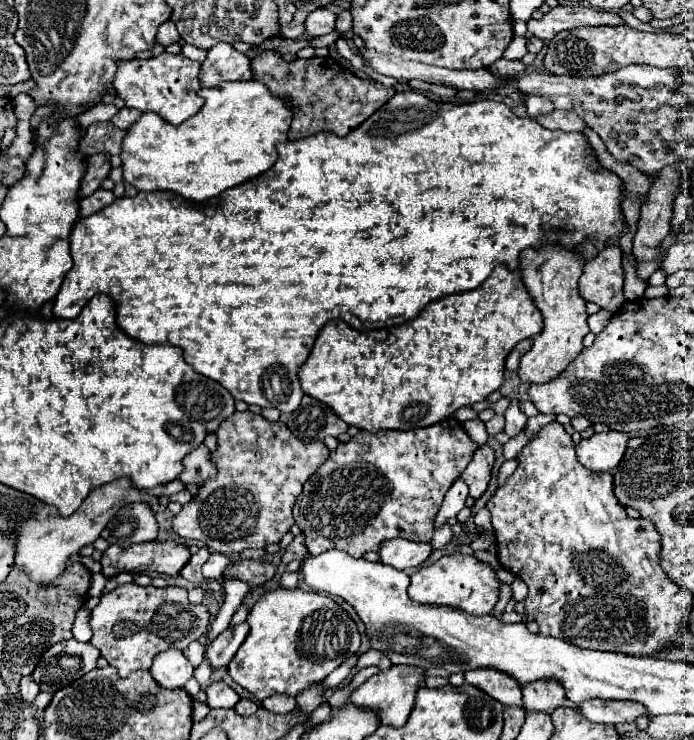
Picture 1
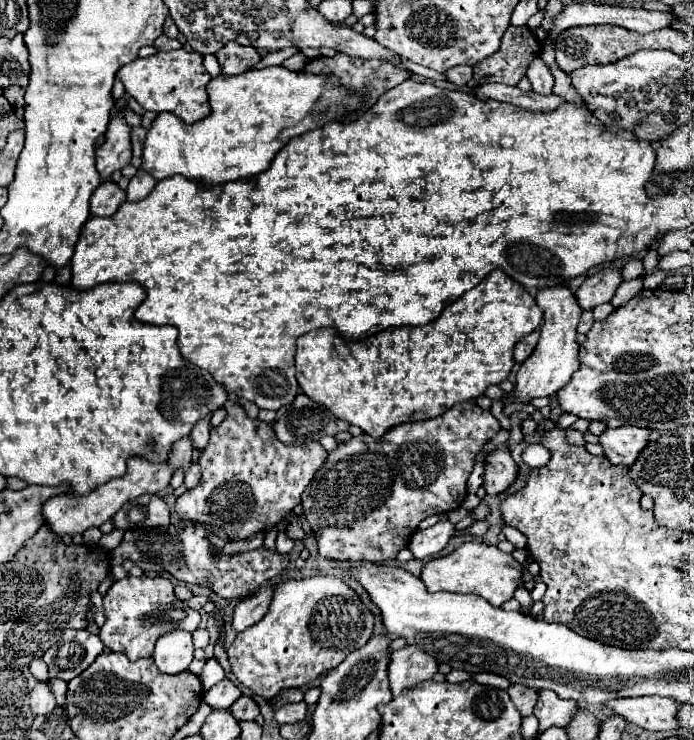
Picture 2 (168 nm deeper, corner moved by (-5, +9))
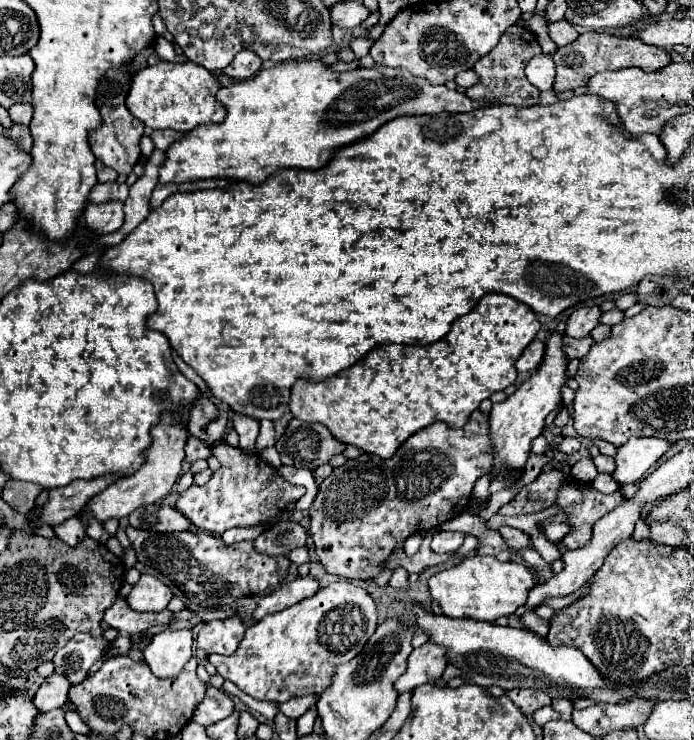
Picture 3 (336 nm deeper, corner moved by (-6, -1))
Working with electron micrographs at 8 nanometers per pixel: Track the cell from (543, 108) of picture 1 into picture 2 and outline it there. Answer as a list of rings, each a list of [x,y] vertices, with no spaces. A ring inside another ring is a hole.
[[[540,57],[536,61],[532,61],[526,77],[530,79],[534,93],[540,93],[540,95],[550,95],[552,93],[554,77],[552,77],[552,73],[548,71],[548,67],[544,65],[544,61]]]

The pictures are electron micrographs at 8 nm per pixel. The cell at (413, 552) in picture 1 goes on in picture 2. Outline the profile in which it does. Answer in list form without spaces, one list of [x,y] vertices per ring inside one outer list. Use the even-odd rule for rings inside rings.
[[[436,523],[434,527],[416,531],[408,543],[408,549],[414,553],[416,559],[426,559],[426,557],[442,551],[452,535],[454,535],[452,523]]]

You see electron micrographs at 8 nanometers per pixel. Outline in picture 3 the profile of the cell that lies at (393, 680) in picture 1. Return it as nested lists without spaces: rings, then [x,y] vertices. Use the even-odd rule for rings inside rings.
[[[425,643],[409,655],[407,671],[397,679],[395,689],[399,693],[413,691],[415,687],[429,683],[431,679],[439,679],[447,667],[447,649],[437,643]]]

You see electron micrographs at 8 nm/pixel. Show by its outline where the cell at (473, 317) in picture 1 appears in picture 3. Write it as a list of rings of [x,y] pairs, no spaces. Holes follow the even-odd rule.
[[[491,293],[485,295],[471,313],[459,317],[453,323],[447,337],[443,337],[437,343],[425,347],[417,345],[377,347],[349,369],[321,383],[297,381],[295,387],[291,389],[289,409],[293,417],[299,421],[325,425],[337,441],[387,459],[399,449],[399,445],[405,439],[409,439],[413,433],[435,421],[443,421],[455,429],[463,427],[469,415],[475,409],[479,409],[479,403],[483,399],[489,399],[495,391],[503,391],[505,387],[513,385],[517,379],[515,361],[523,353],[523,349],[535,339],[539,327],[541,327],[539,319],[535,311],[531,311],[531,307],[507,295]]]

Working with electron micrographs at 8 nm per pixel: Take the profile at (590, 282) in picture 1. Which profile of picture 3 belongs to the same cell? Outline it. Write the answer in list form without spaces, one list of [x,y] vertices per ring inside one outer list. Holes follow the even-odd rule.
[[[593,307],[593,309],[577,309],[567,319],[565,335],[567,337],[573,337],[573,339],[587,337],[593,331],[593,327],[599,323],[599,317],[601,317],[599,307]]]

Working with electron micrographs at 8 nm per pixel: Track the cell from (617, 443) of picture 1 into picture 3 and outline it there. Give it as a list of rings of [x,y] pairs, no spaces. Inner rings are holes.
[[[659,437],[629,439],[625,447],[619,447],[615,455],[617,469],[613,473],[613,479],[621,485],[637,483],[645,475],[645,471],[671,447],[673,447],[671,441],[659,439]]]

